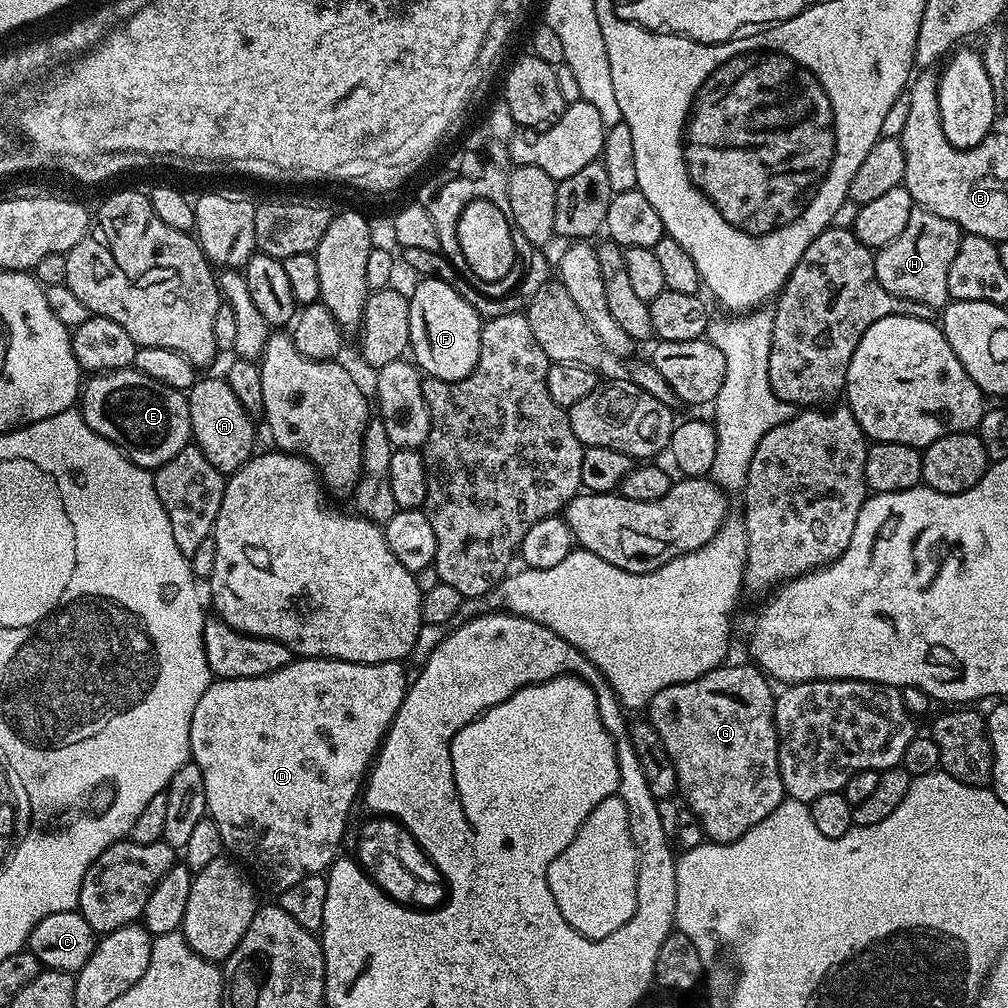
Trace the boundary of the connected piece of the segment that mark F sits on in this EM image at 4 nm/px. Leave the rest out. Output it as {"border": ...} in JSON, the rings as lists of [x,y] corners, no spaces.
{"border":[[[424,278],[420,280],[421,284],[417,286],[408,296],[408,309],[410,310],[410,356],[421,373],[433,376],[439,380],[461,380],[470,375],[474,370],[474,366],[478,362],[478,354],[480,353],[480,329],[482,327],[482,316],[479,316],[477,305],[471,304],[458,292],[450,287],[446,282],[433,278]]]}

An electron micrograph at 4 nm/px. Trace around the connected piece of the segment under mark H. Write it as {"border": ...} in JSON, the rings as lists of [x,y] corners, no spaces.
{"border":[[[913,207],[902,234],[875,253],[876,281],[898,298],[922,302],[933,310],[943,309],[950,300],[946,277],[954,254],[958,254],[961,235],[961,228],[954,222],[925,208]]]}

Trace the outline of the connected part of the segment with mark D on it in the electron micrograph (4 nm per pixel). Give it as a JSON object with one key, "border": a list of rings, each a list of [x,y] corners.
{"border":[[[296,658],[291,664],[286,665],[282,670],[278,670],[274,674],[266,674],[258,678],[234,678],[233,680],[213,679],[209,684],[206,694],[202,694],[202,698],[198,698],[198,706],[194,706],[194,718],[190,718],[190,746],[192,754],[191,763],[198,766],[198,770],[202,770],[202,782],[206,782],[206,802],[208,803],[207,815],[218,826],[218,830],[222,834],[222,842],[225,849],[233,857],[239,858],[249,869],[256,868],[256,872],[275,890],[283,890],[294,886],[294,882],[302,882],[302,878],[307,876],[321,875],[325,870],[331,868],[333,860],[337,859],[340,843],[344,840],[344,831],[348,828],[348,815],[352,812],[352,803],[358,800],[362,792],[362,785],[365,783],[366,777],[370,771],[370,765],[376,759],[376,753],[380,751],[380,745],[384,743],[384,735],[387,734],[388,728],[392,725],[392,720],[398,714],[398,710],[402,706],[404,696],[408,693],[408,685],[410,676],[404,673],[405,665],[399,660],[391,660],[390,662],[382,662],[381,664],[355,664],[354,662],[346,662],[345,660],[333,660],[331,658]]]}

